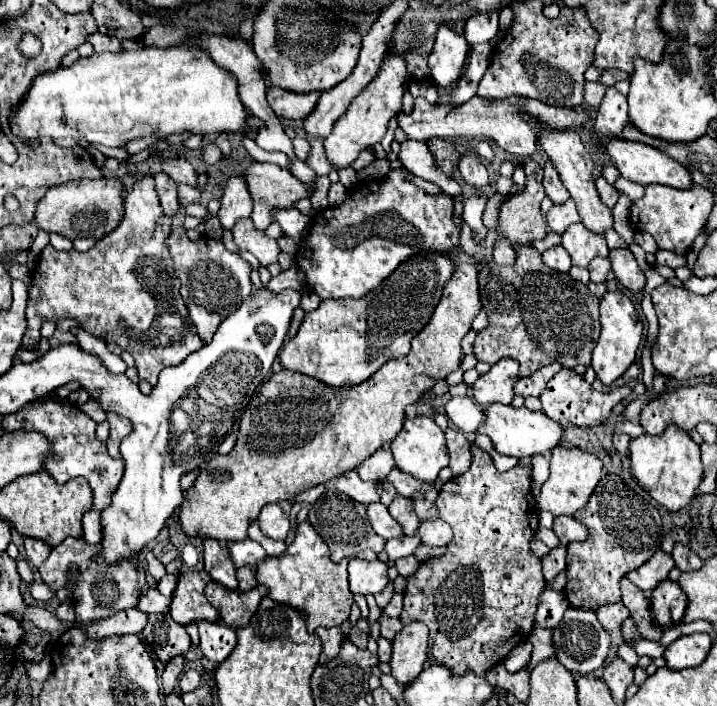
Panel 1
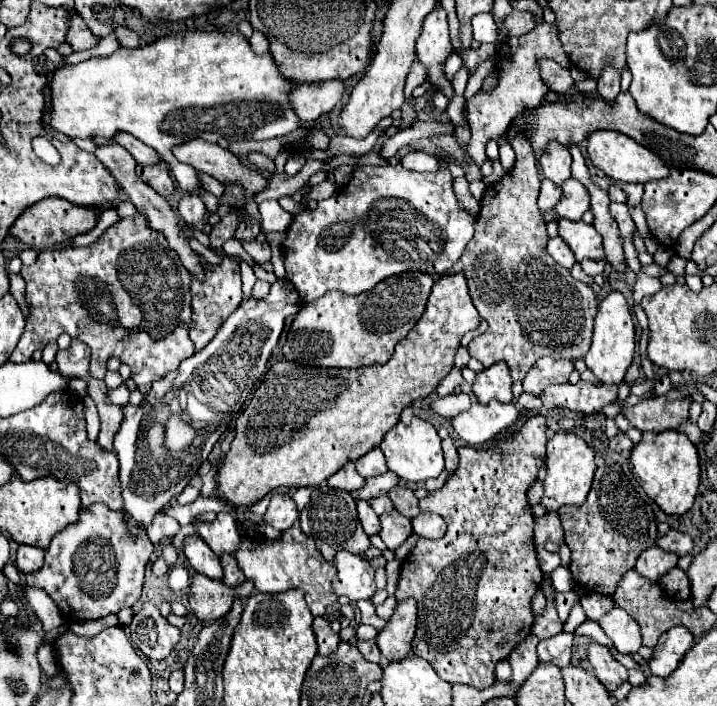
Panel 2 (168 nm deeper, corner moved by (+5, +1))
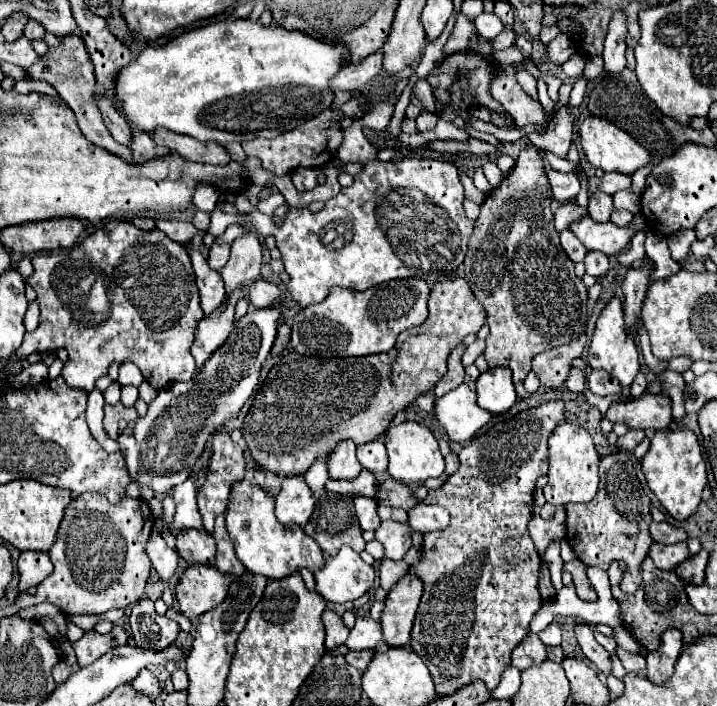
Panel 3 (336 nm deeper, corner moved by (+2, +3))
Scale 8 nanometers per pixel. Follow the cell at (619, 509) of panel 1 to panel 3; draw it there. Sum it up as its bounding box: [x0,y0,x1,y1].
[566,451,652,593]

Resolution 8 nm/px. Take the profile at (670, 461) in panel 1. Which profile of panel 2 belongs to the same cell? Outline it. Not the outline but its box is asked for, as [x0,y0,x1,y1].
[629,429,701,515]

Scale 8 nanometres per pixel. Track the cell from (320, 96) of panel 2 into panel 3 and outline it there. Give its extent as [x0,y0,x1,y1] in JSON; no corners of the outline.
[332,51,382,93]

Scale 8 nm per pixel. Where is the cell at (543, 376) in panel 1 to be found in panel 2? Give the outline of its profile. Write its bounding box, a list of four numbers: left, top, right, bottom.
[523,357,573,395]

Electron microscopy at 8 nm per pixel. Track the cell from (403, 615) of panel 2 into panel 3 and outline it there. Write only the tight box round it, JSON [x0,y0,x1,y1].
[380,575,422,647]

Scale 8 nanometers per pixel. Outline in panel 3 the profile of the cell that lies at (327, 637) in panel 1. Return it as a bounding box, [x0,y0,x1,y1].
[322,609,348,651]

